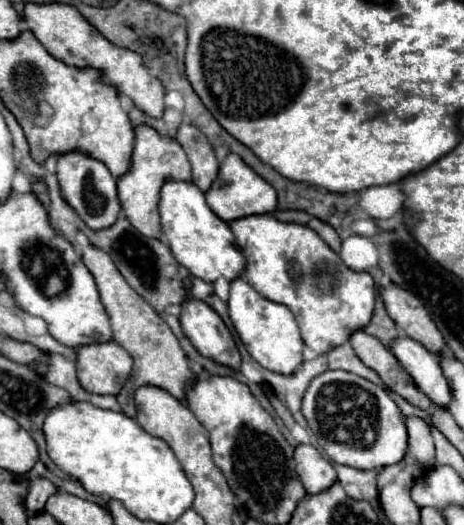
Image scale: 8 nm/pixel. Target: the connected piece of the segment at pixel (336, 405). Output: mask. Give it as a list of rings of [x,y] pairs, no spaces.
[[[326,371],[312,379],[302,401],[302,415],[316,435],[318,445],[340,465],[354,469],[382,469],[400,463],[408,449],[406,419],[400,407],[382,387],[348,371]]]

